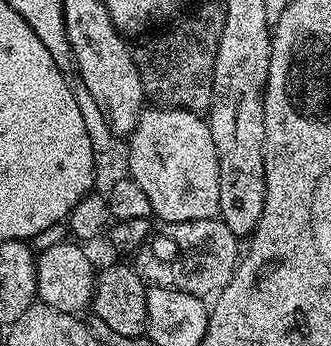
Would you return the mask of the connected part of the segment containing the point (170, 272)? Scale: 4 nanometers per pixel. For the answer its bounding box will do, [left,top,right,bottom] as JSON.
[135,219,239,298]

